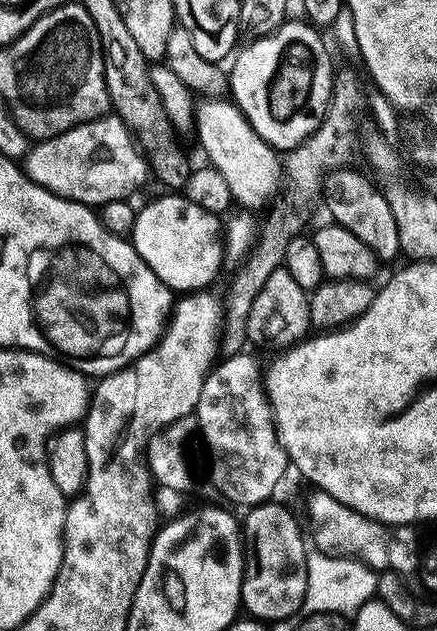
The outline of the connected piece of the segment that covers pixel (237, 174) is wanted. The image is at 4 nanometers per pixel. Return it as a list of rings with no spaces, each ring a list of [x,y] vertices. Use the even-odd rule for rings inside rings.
[[[225,98],[198,103],[195,108],[195,136],[201,139],[201,148],[209,155],[208,163],[217,168],[227,186],[231,186],[231,194],[238,205],[264,209],[274,199],[272,196],[280,190],[281,180],[283,184],[282,157],[277,149],[255,134],[236,104]]]

